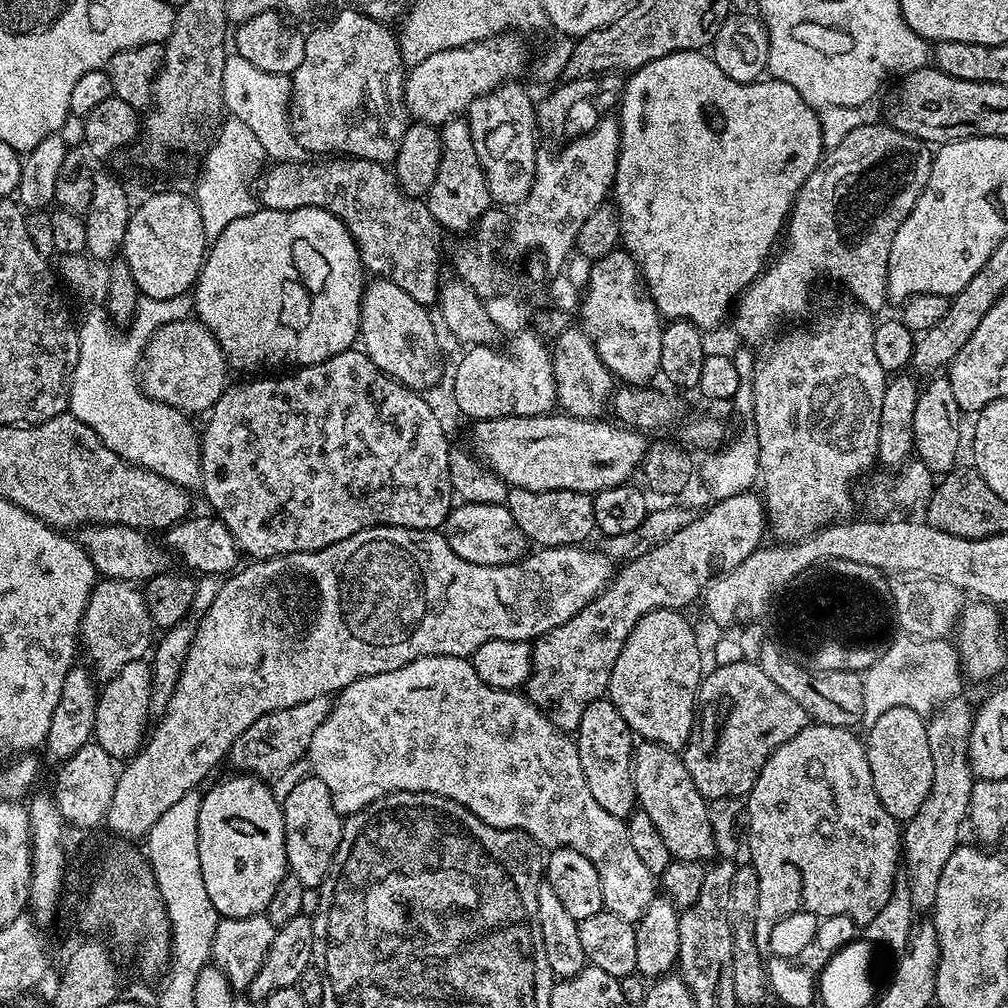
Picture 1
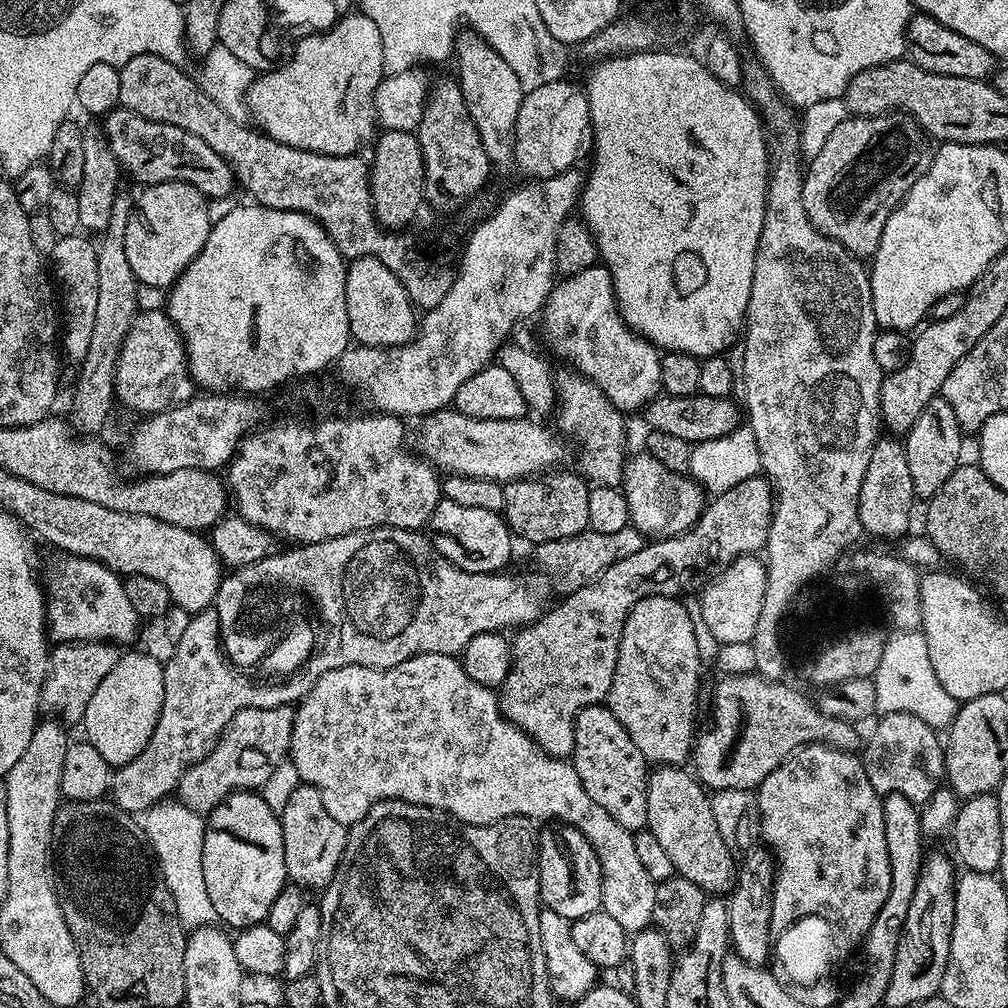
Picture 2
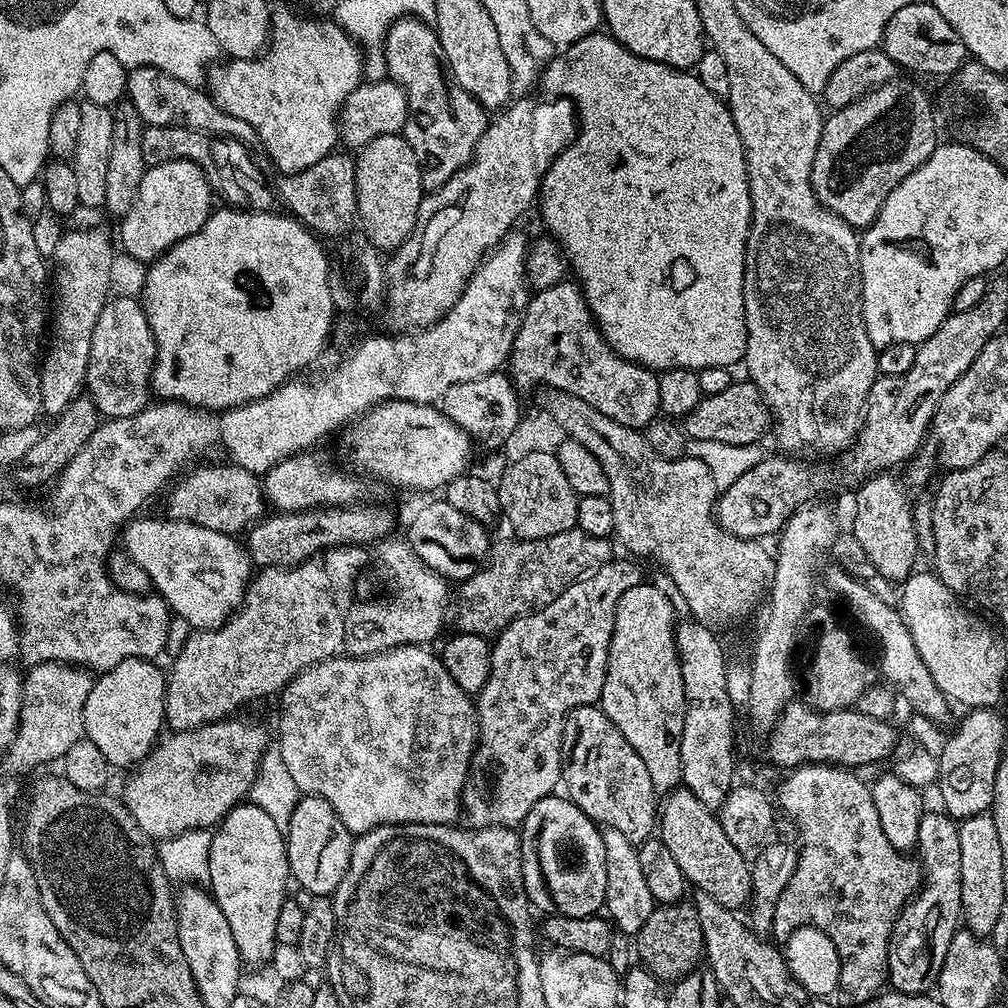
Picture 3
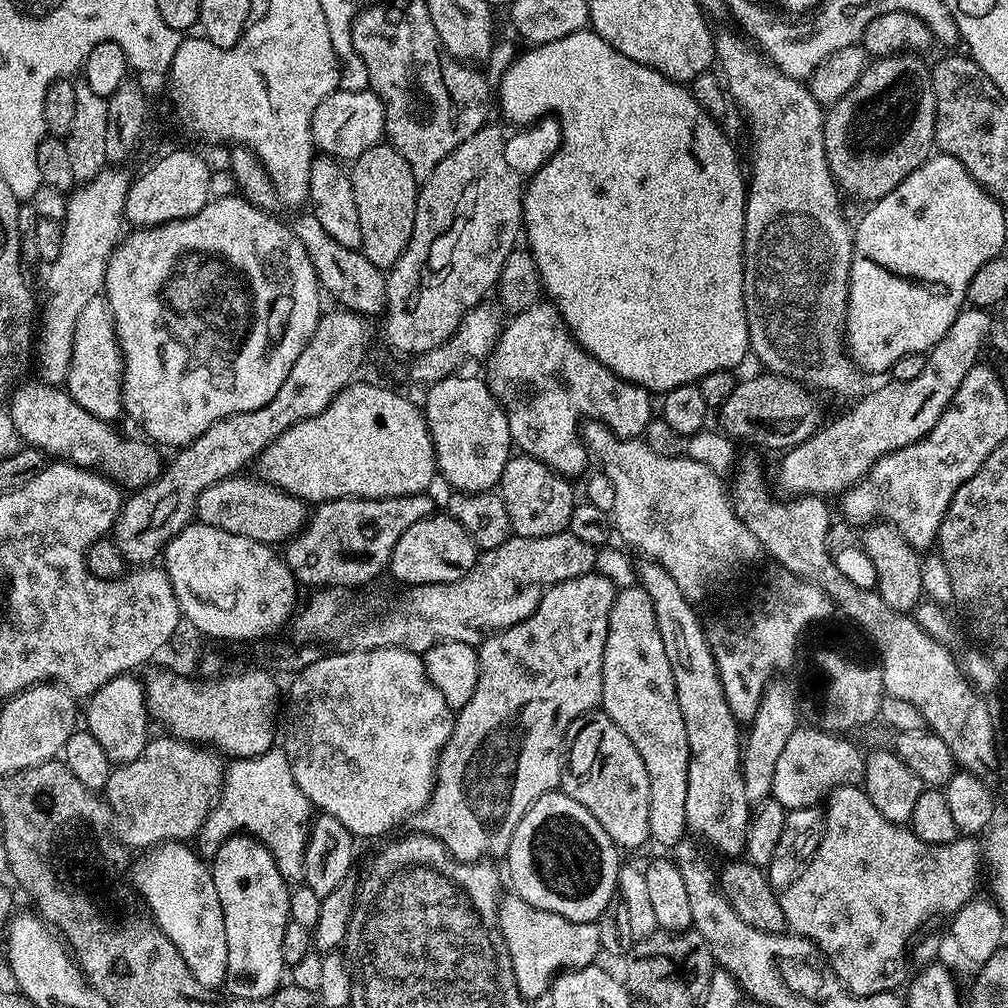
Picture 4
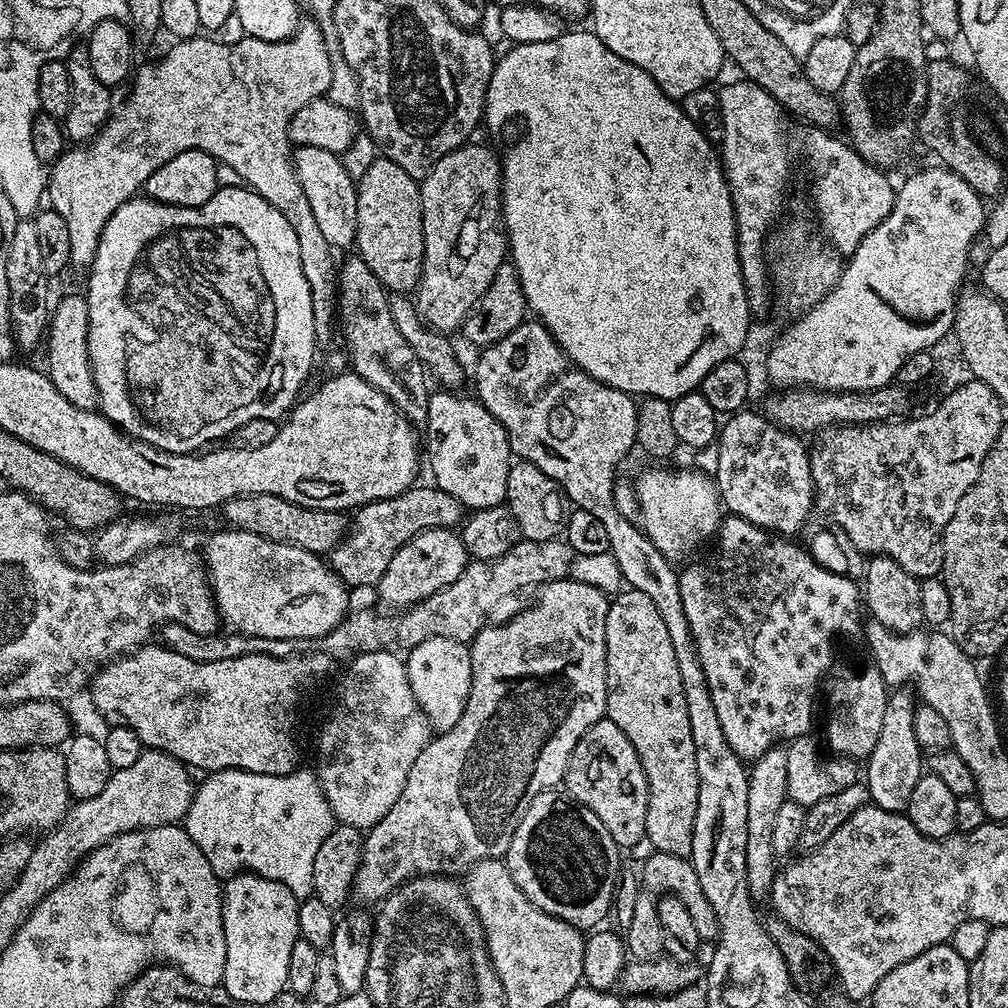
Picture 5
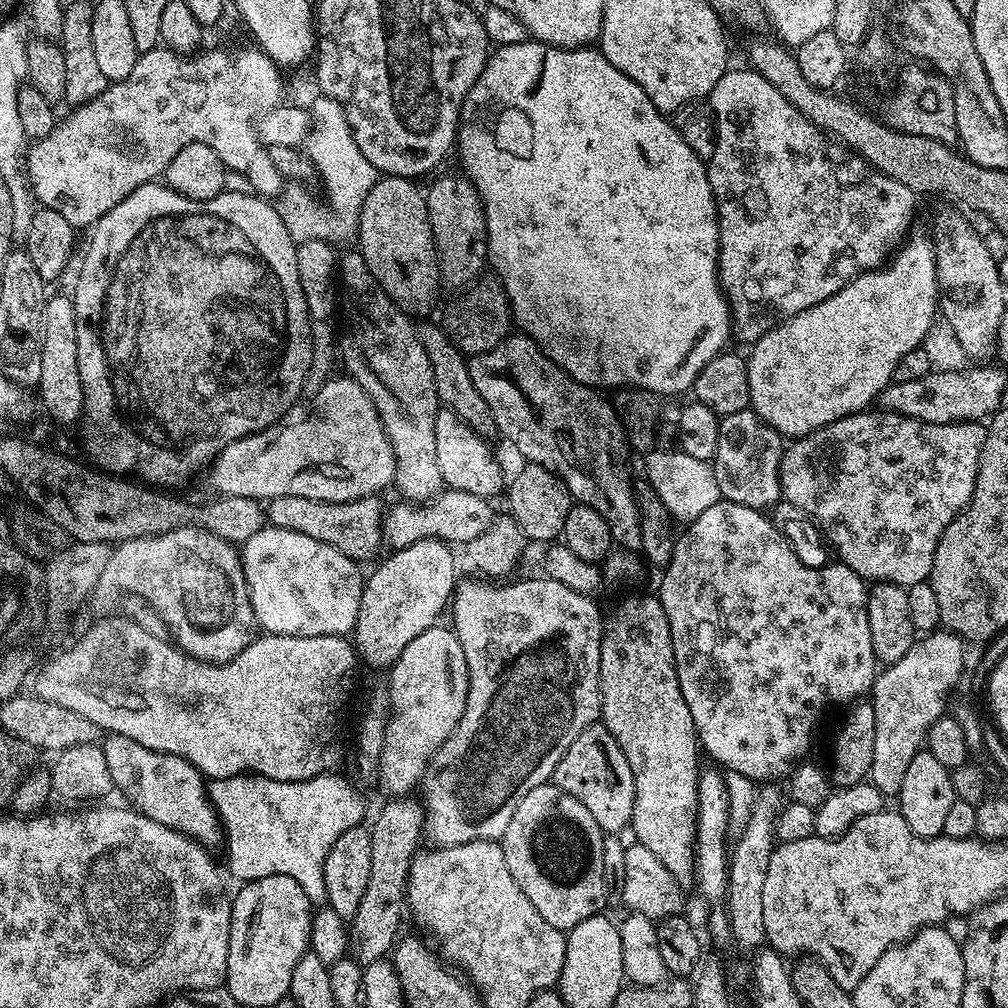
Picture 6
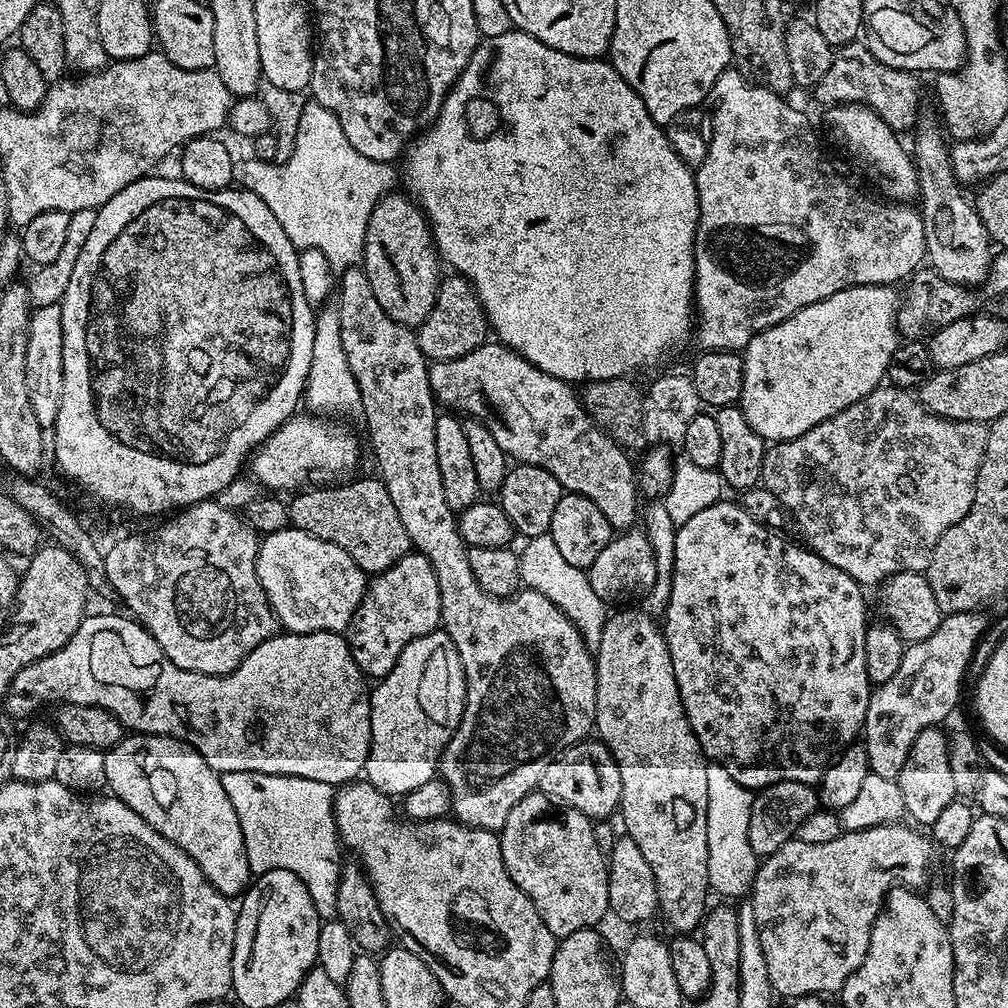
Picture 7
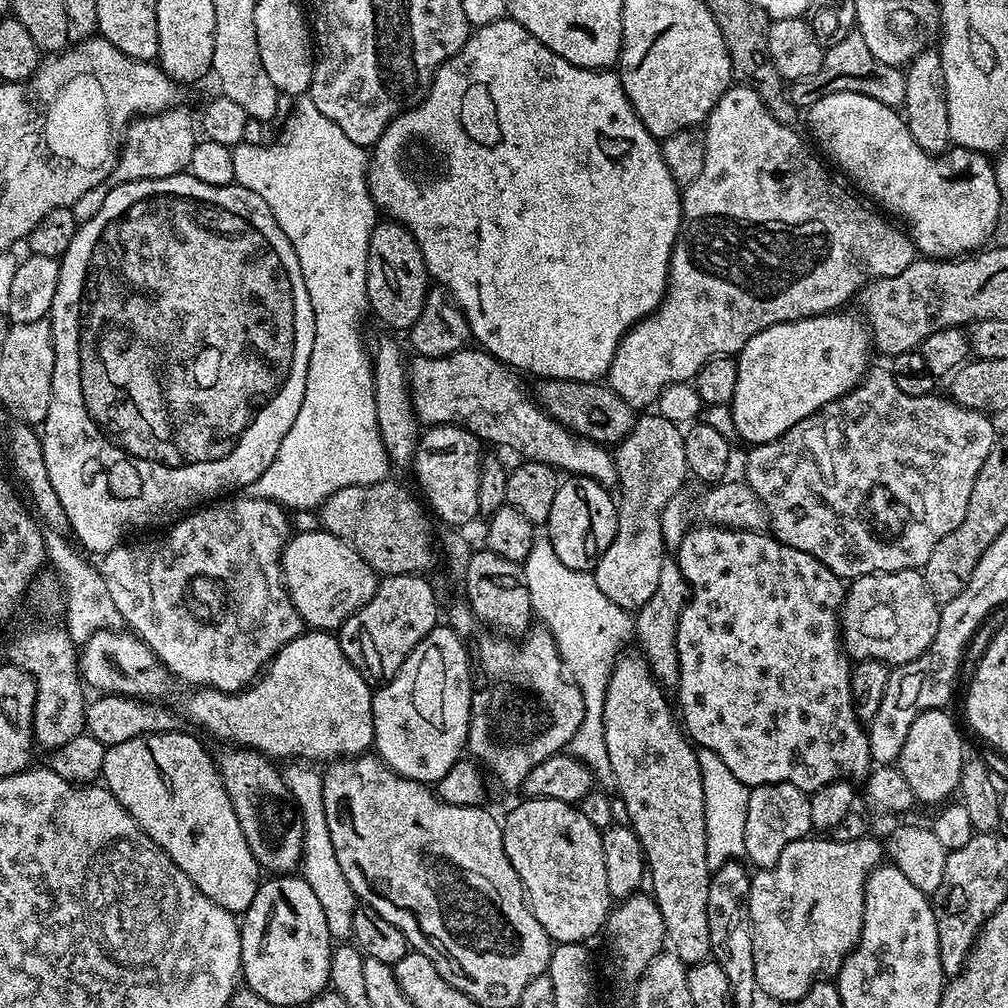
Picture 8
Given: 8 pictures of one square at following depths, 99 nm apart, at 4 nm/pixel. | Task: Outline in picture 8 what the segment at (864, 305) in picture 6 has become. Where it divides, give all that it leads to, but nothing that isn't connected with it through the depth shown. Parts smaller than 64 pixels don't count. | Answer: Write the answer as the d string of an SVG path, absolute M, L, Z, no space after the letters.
M837 310L825 312L822 316L782 322L754 334L754 338L746 342L736 360L738 386L734 386L734 398L730 405L736 435L741 441L745 440L745 445L765 444L786 434L790 426L802 422L802 418L810 418L810 414L844 396L864 379L870 368L868 355L873 355L874 345L867 323L859 315L856 316L851 316L848 310Z

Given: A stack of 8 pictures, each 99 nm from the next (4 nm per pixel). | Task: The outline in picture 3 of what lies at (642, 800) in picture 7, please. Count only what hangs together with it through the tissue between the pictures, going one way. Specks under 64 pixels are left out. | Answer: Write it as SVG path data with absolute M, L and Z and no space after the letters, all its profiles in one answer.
M642 582L638 586L630 586L630 590L626 590L626 594L622 594L622 598L618 600L618 606L616 607L614 634L608 647L608 673L606 674L606 682L602 686L602 694L598 701L598 707L604 711L606 718L610 718L610 722L614 722L614 726L618 726L618 730L622 730L622 738L626 738L626 742L630 742L630 746L634 746L634 750L638 750L638 758L642 758L642 763L646 765L646 770L650 773L650 782L657 794L667 794L681 783L682 730L684 729L684 719L686 718L686 694L682 690L680 655L676 649L676 625L678 623L678 617L676 617L676 608L672 605L673 597L671 595L669 596L658 585L648 584L648 582Z

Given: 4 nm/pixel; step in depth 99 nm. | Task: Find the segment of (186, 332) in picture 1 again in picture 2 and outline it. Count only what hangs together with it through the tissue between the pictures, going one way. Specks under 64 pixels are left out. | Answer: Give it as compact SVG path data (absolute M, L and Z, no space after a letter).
M157 310L147 314L137 315L132 328L126 334L122 342L122 350L116 359L116 395L128 408L133 408L140 414L164 412L167 408L177 408L179 404L185 404L194 395L192 375L188 373L188 355L184 352L184 339L180 331L174 326L174 322L168 317L167 311Z

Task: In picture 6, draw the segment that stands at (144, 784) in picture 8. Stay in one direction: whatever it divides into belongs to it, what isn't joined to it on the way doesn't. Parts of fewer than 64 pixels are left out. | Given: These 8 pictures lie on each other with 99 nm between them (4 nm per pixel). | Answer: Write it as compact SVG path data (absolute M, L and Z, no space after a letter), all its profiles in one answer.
M105 735L102 747L112 784L128 795L127 803L135 811L154 822L162 822L162 826L170 826L209 850L221 843L220 816L208 796L205 777L194 765L174 754L146 750L146 746L138 746L134 738L125 736Z

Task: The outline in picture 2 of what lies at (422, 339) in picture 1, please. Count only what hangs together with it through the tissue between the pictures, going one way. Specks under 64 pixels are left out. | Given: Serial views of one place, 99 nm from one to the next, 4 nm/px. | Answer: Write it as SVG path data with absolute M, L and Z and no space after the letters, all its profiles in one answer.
M375 256L358 257L346 267L346 318L351 339L366 348L393 348L414 339L418 327L418 312L407 296L404 284Z

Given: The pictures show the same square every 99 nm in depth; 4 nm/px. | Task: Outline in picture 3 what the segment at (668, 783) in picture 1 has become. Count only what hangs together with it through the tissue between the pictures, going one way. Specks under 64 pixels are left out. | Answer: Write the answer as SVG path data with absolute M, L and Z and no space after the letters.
M677 786L658 808L658 838L678 861L682 874L696 892L705 892L723 908L740 910L752 899L752 865L726 838L719 815L707 808L689 788Z

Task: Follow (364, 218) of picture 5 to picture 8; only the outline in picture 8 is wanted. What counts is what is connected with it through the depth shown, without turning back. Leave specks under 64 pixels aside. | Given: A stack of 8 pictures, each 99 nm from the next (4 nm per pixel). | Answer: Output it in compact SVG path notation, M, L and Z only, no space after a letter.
M381 219L370 234L368 247L368 307L371 315L392 328L410 330L414 322L418 322L418 314L422 314L429 287L428 267L414 234L394 219Z

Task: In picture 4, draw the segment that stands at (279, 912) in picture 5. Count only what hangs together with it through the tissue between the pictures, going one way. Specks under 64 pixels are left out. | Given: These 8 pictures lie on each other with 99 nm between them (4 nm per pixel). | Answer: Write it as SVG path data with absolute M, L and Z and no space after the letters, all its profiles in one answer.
M237 834L225 840L215 856L211 857L210 867L226 926L224 983L227 995L267 1000L286 976L282 937L286 934L291 914L289 881L278 870L264 843L247 834Z

